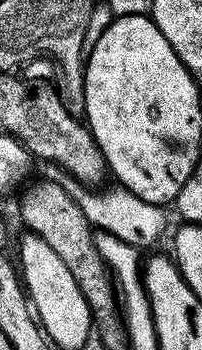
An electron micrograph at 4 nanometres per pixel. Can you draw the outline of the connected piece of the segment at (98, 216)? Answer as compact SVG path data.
M51 162L44 164L42 168L42 176L46 180L58 178L59 185L65 187L66 193L81 207L82 213L94 228L111 232L125 243L138 249L151 246L160 237L167 221L164 213L166 210L162 206L149 204L148 201L141 200L119 185L114 186L115 189L99 194L98 190L86 186L75 177L64 173L59 175L58 166Z

